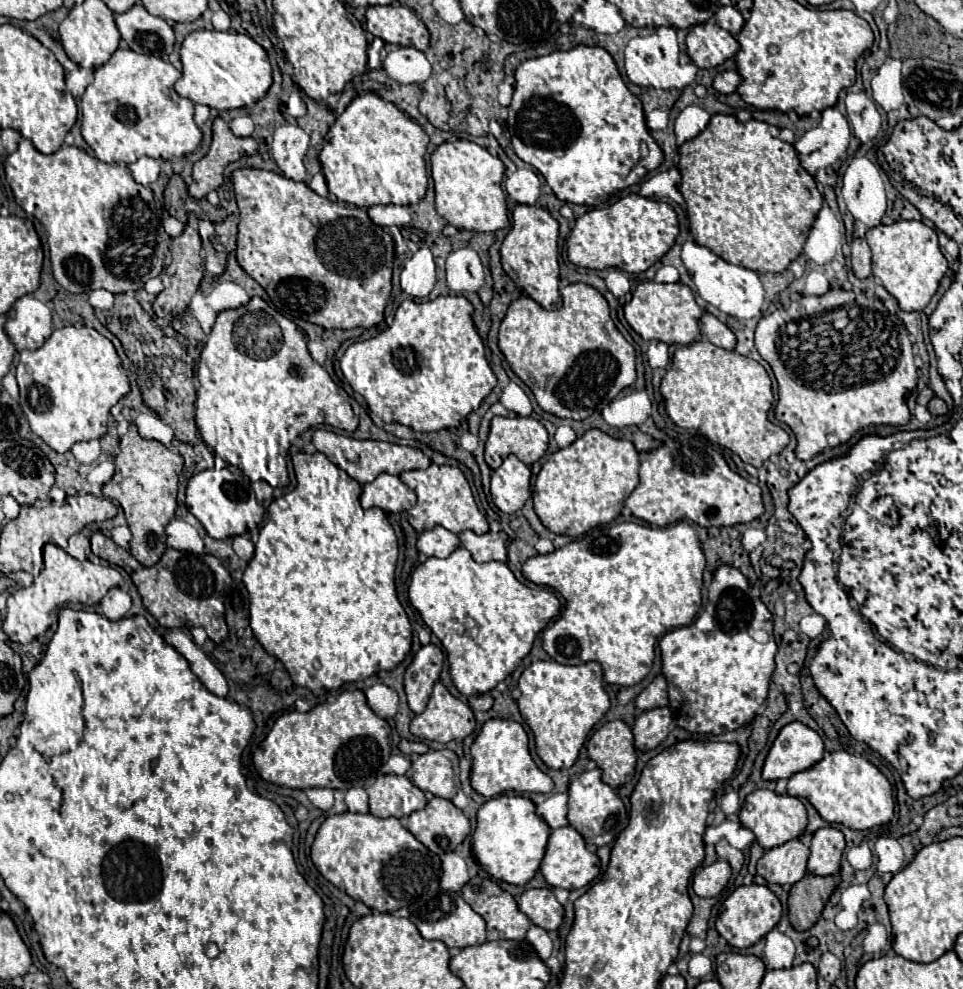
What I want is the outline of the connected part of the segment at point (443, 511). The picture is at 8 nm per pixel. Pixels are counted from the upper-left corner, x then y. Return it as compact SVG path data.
M431 463L423 471L419 471L419 469L405 471L399 477L407 487L411 487L417 493L417 505L411 507L407 513L407 519L417 533L423 533L435 525L441 525L451 533L461 533L467 529L473 533L479 533L479 535L487 533L489 525L487 525L485 517L481 515L481 511L477 509L471 487L459 467Z

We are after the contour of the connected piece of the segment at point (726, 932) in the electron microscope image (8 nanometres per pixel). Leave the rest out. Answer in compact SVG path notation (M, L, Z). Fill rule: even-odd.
M741 885L737 887L727 899L725 899L725 909L717 919L717 931L719 935L723 935L727 939L729 945L745 949L753 943L757 943L767 931L771 931L779 919L781 919L781 901L777 899L777 895L765 887L765 885Z

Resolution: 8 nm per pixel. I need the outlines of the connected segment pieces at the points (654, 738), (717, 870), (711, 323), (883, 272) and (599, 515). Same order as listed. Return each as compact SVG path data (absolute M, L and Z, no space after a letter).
M659 707L659 709L641 713L633 725L635 747L639 751L655 749L667 739L667 735L671 733L671 727L673 727L673 719L671 719L669 707Z
M717 859L713 865L701 867L693 875L693 891L699 897L715 897L715 895L719 895L723 891L729 877L731 877L729 863L723 861L723 859Z
M705 313L699 319L699 327L701 327L703 337L709 339L713 345L723 347L723 349L733 349L735 347L735 335L733 335L733 331L725 323L721 323L715 315Z
M895 221L891 225L877 225L865 233L873 253L873 277L899 301L903 311L921 311L931 295L937 291L941 277L947 271L935 229L921 221Z
M589 429L569 447L555 451L541 467L533 487L535 513L549 531L579 537L593 527L611 523L637 483L639 453L633 443L613 439L599 429Z

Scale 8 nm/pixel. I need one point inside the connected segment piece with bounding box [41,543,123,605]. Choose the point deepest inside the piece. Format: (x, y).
(82, 581)

